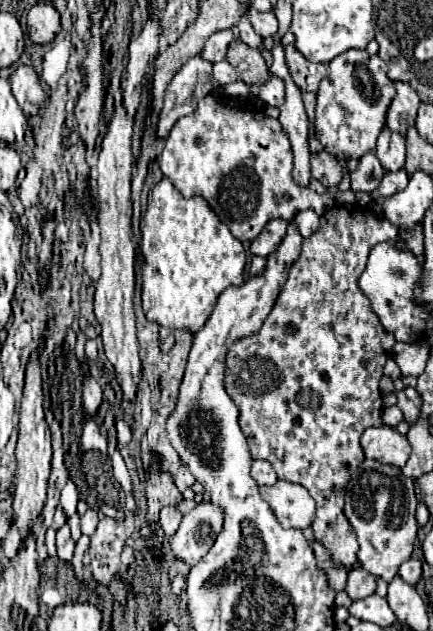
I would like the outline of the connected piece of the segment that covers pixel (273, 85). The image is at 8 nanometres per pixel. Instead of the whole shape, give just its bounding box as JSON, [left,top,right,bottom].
[258,75,284,107]

